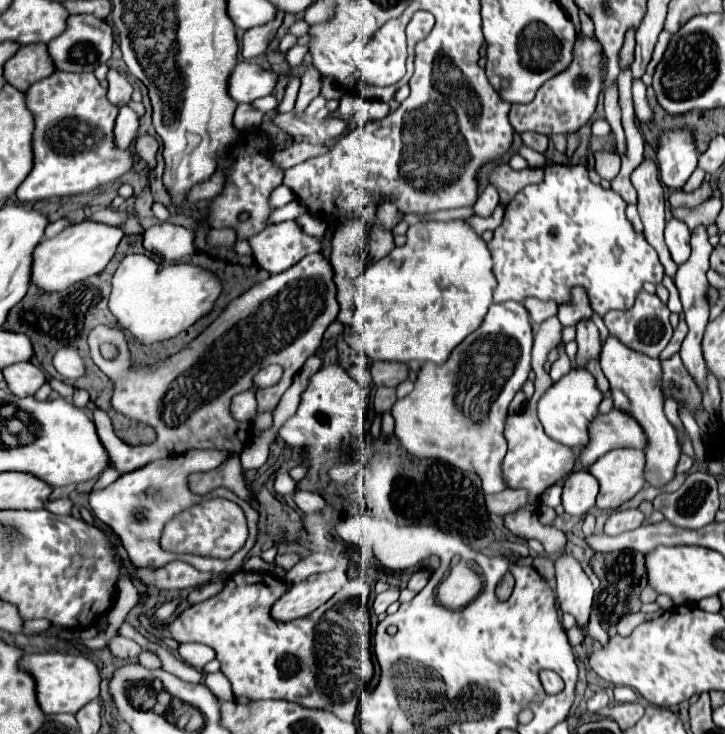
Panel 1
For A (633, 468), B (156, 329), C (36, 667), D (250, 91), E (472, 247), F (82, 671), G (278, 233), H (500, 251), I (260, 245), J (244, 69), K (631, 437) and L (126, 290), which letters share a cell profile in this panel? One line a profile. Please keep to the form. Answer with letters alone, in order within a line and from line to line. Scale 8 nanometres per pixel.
A
B L
C F
D J
E
G I
H
K

